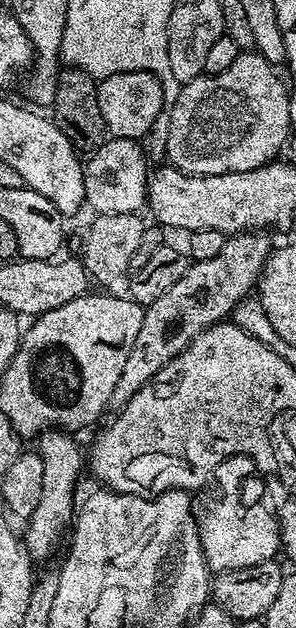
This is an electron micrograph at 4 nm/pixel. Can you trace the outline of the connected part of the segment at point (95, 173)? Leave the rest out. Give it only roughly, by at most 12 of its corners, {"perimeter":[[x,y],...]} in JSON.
{"perimeter":[[108,138],[83,169],[86,206],[142,212],[144,144]]}

